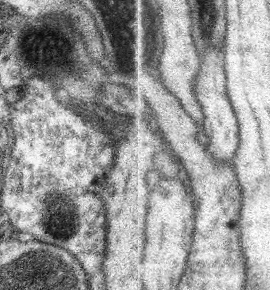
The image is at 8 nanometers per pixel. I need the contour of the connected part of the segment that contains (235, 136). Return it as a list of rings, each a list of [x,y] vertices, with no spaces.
[[[223,42],[221,46],[215,46],[207,56],[204,56],[203,69],[198,77],[197,93],[207,114],[207,119],[202,125],[203,132],[210,138],[207,145],[209,152],[214,158],[220,158],[220,161],[234,161],[241,145],[241,126],[233,100],[229,95],[225,44],[226,42]]]

